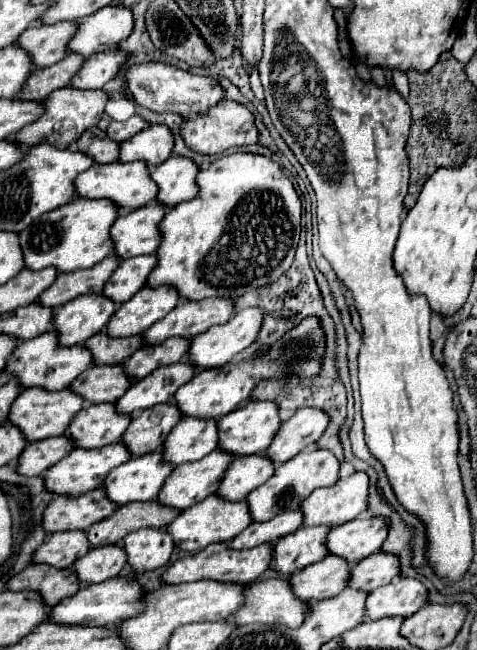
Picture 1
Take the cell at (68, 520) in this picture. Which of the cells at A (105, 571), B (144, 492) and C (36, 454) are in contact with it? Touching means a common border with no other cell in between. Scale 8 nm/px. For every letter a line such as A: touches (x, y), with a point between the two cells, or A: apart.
A: apart
B: touches (108, 496)
C: apart

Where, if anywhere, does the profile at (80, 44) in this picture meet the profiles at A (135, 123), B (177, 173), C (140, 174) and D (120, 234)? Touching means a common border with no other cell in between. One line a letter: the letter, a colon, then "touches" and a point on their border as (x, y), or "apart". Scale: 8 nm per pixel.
A: apart
B: apart
C: apart
D: apart

